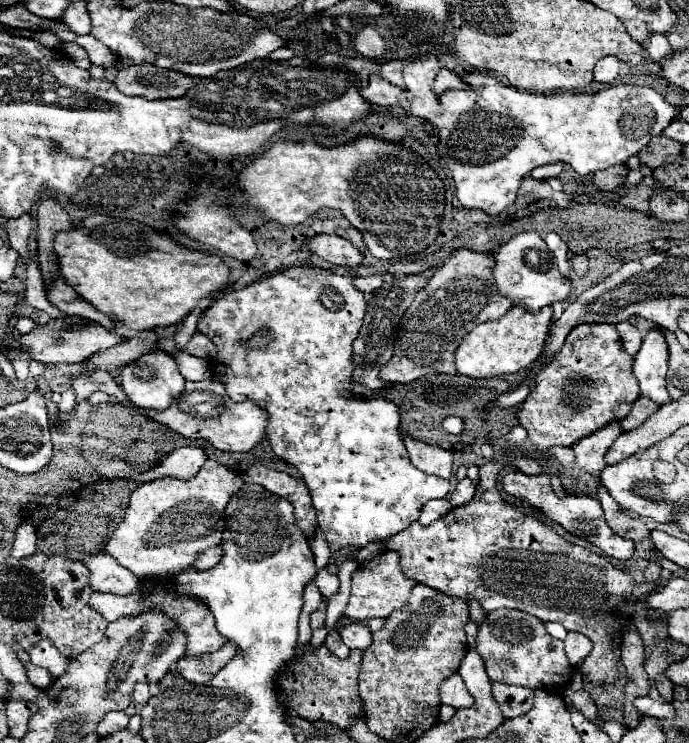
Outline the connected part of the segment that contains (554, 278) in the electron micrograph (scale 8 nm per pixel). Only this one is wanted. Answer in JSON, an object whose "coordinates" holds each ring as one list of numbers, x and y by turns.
{"coordinates":[[523,232,513,236,493,254,493,258,495,258,493,276,499,294,509,298,513,304,523,306,531,314,557,300,567,300,571,294,569,280,565,280,559,274,553,254,547,250,545,242,539,238,537,232]]}

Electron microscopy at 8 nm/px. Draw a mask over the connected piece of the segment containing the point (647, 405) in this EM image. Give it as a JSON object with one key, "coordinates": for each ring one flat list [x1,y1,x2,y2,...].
{"coordinates":[[639,396,637,402,635,402,635,408,631,410,631,414,629,414,627,418,623,418,619,424,621,424,621,428,623,428,625,432,635,430,635,428,641,426,657,408,659,408,659,404,655,404,653,400,645,398,645,396]]}

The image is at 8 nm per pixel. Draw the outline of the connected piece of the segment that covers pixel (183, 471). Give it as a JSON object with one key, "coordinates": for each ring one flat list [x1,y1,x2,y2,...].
{"coordinates":[[183,446,183,448,177,448,175,452,171,452,159,466,151,468,149,472,145,472,141,476,135,476,133,480,137,484,149,482,149,480,155,480,155,478,161,478,161,476,173,476,173,478,185,480,185,478,195,476,205,460,207,460,205,448,201,448,201,446]]}

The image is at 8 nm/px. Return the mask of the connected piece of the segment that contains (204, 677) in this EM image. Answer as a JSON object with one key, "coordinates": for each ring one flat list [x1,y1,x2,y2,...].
{"coordinates":[[227,642,217,652,203,654,203,656,185,656,177,660,177,674,183,676,187,682,207,682,211,680,221,666,225,666,233,656,237,648,235,644]]}

